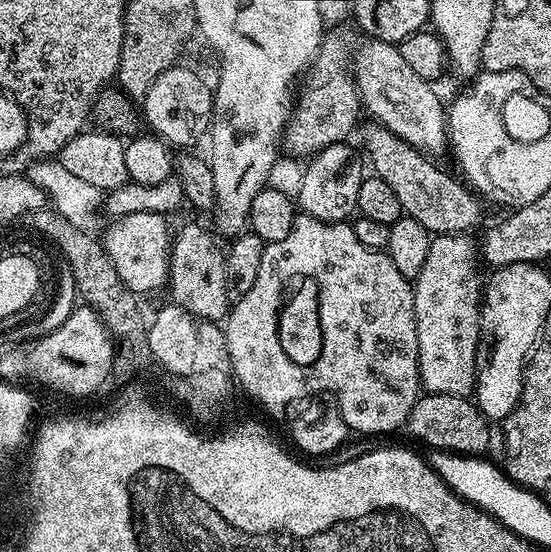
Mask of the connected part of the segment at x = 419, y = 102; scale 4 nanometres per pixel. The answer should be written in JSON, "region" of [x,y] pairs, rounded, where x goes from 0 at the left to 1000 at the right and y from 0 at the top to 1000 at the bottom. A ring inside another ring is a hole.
{"region":[[[673,69],[662,71],[659,78],[644,89],[642,94],[642,143],[646,147],[646,159],[653,165],[653,178],[659,188],[659,194],[664,197],[666,208],[668,203],[677,210],[681,223],[684,226],[704,232],[711,241],[717,243],[722,250],[730,250],[744,264],[751,264],[759,274],[771,279],[791,279],[784,275],[799,275],[808,266],[809,270],[817,261],[817,248],[813,243],[813,212],[809,208],[809,188],[808,183],[799,183],[799,174],[789,167],[786,154],[779,147],[759,141],[759,134],[751,134],[750,123],[737,112],[731,92],[721,82],[702,80],[691,72],[679,72]]]}

